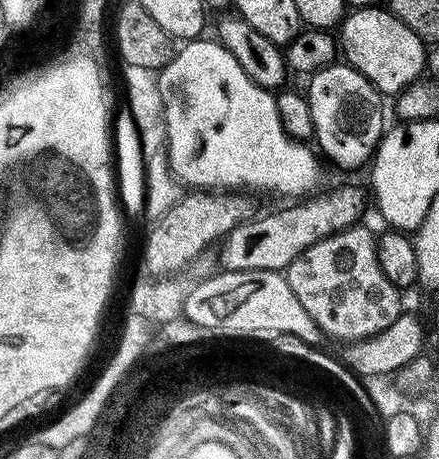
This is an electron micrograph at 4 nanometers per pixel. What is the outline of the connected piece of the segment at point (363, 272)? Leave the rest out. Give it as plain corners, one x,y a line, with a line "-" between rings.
365,225
347,227
341,231
335,231
330,237
310,245
294,261
290,261
287,269
287,277
290,281
290,289
294,289
294,297
302,304
302,309
314,317
314,325
318,325
321,336
337,339
340,345
356,343
360,339
372,338
381,333
388,325
394,323
402,312
400,297
402,291
394,286
389,277
382,271
377,253
377,236
372,236
372,231

